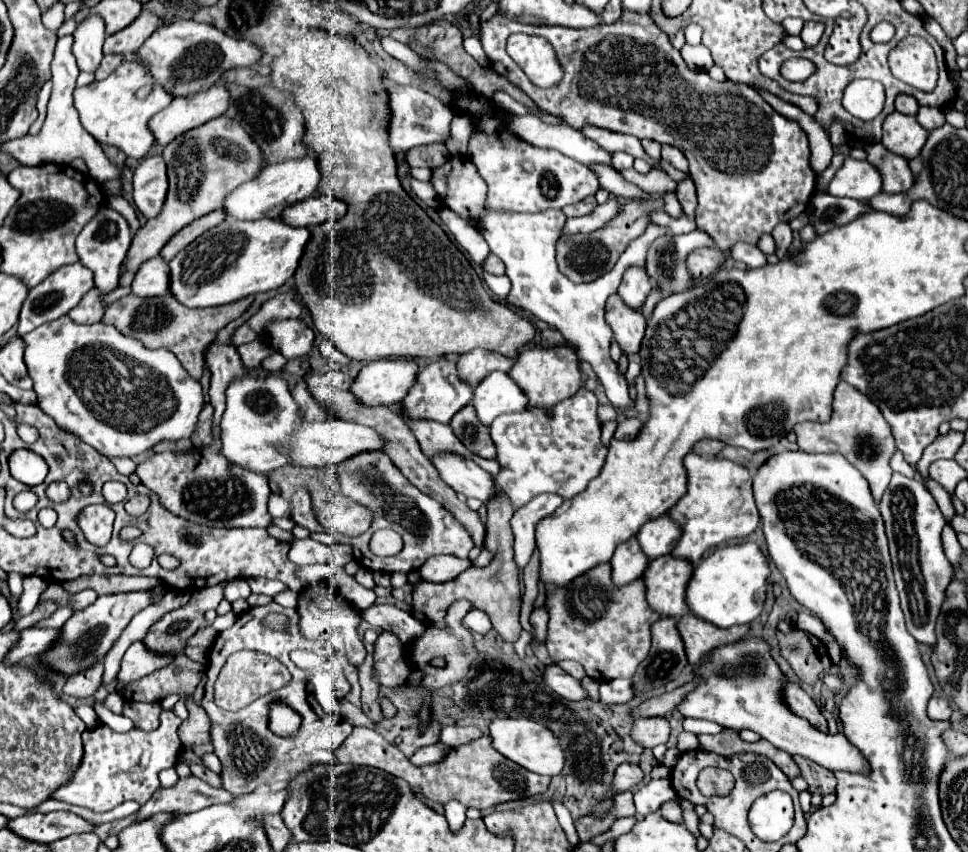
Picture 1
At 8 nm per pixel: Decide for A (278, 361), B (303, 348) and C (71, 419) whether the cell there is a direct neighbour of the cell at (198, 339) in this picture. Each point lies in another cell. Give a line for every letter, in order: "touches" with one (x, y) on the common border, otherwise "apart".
A: apart
B: apart
C: touches (151, 348)

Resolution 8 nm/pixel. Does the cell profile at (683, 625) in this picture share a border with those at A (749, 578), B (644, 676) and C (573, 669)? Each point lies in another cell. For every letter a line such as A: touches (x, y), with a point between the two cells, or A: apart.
A: touches (713, 623)
B: touches (682, 642)
C: apart

